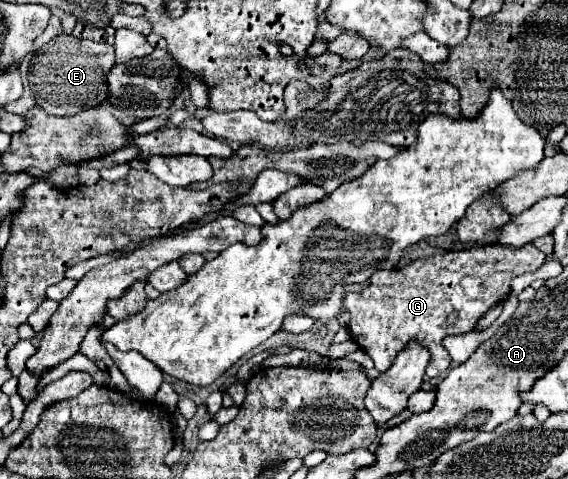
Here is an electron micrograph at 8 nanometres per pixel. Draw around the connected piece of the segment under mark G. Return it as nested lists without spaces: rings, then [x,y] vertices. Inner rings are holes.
[[[490,244],[420,258],[402,270],[378,270],[362,292],[346,294],[344,298],[350,312],[350,334],[354,342],[370,354],[378,372],[388,370],[398,350],[402,350],[408,340],[416,338],[432,356],[426,376],[440,378],[452,362],[442,346],[442,338],[470,332],[490,306],[508,298],[512,278],[536,272],[544,260],[546,256],[534,244],[522,248]],[[452,312],[458,312],[458,322],[448,326],[446,316]]]

